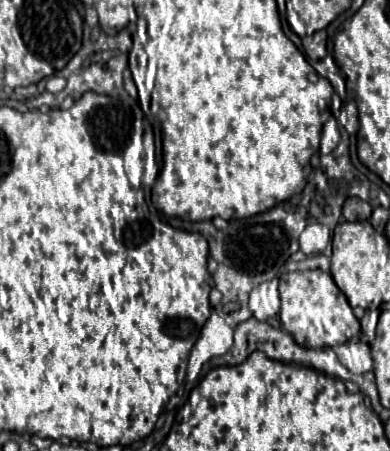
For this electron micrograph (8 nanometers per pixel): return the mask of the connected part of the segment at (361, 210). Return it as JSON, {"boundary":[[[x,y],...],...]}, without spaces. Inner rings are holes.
{"boundary":[[[350,197],[346,199],[342,215],[346,217],[346,221],[364,221],[368,220],[372,214],[372,206],[359,198]]]}

